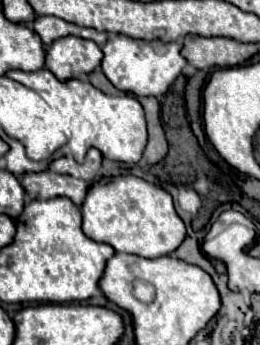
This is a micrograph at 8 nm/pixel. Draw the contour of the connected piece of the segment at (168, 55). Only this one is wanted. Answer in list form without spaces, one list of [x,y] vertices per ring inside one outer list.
[[[111,35],[103,45],[103,73],[107,79],[121,91],[129,91],[139,95],[161,97],[167,93],[171,83],[181,75],[187,61],[181,55],[179,43],[161,43],[161,41],[145,41],[133,39],[127,35]]]

